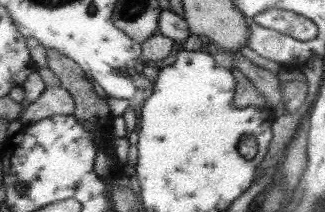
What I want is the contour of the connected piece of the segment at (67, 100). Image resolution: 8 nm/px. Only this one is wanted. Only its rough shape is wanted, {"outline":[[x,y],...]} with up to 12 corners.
{"outline":[[47,87],[22,111],[24,127],[52,115],[71,115],[72,96]]}

